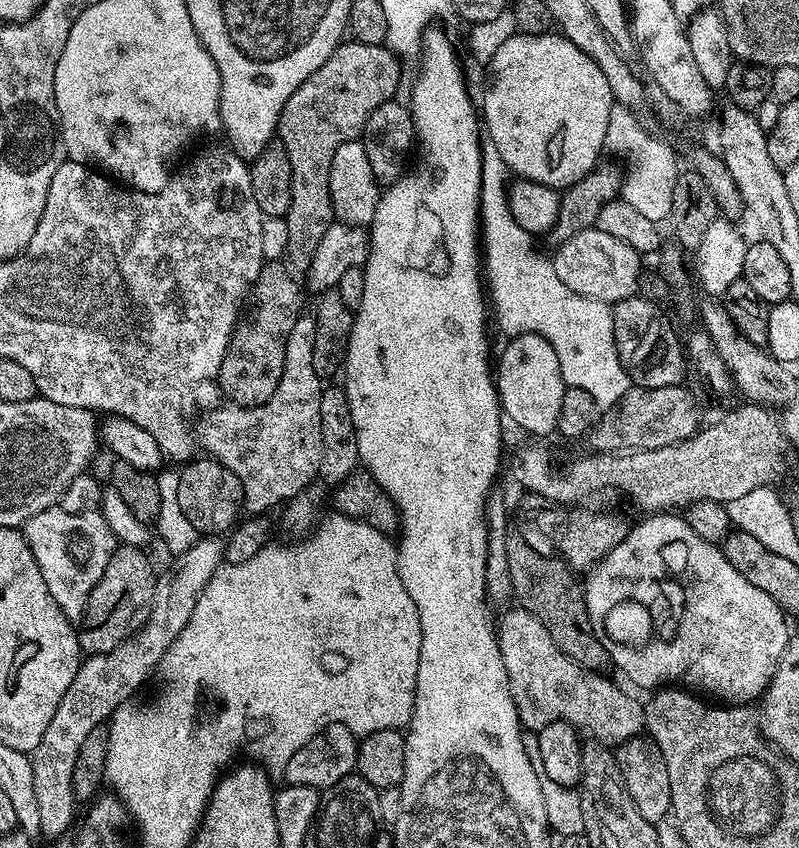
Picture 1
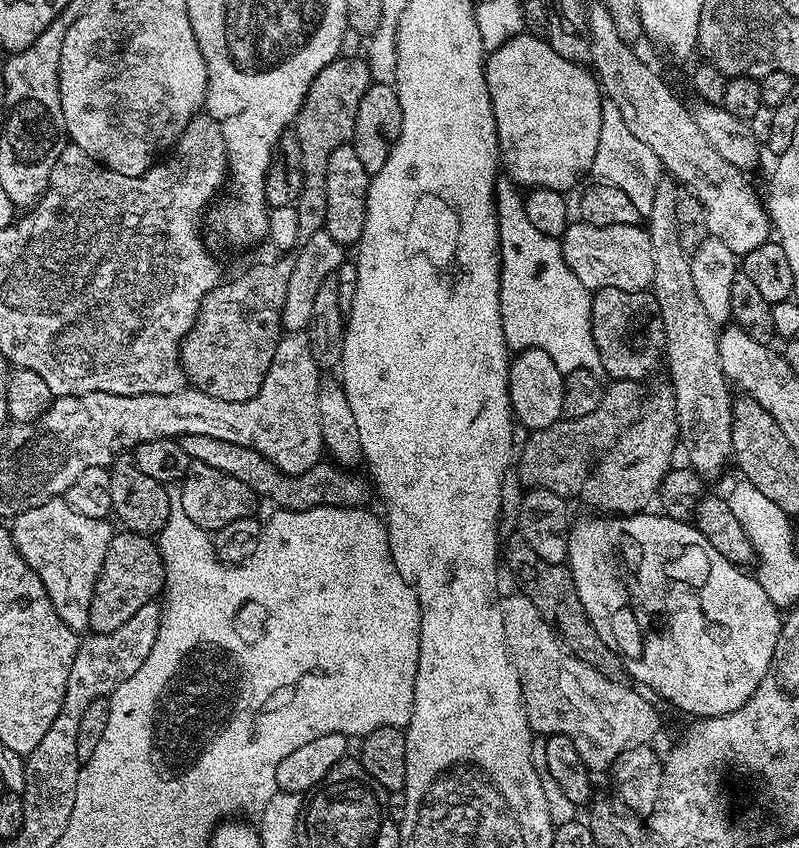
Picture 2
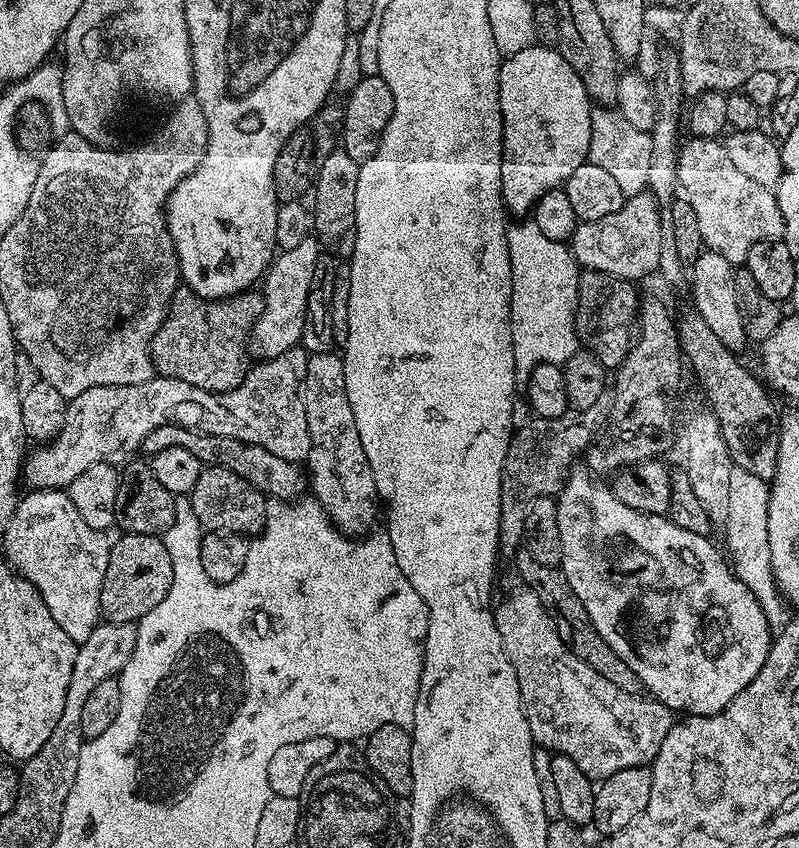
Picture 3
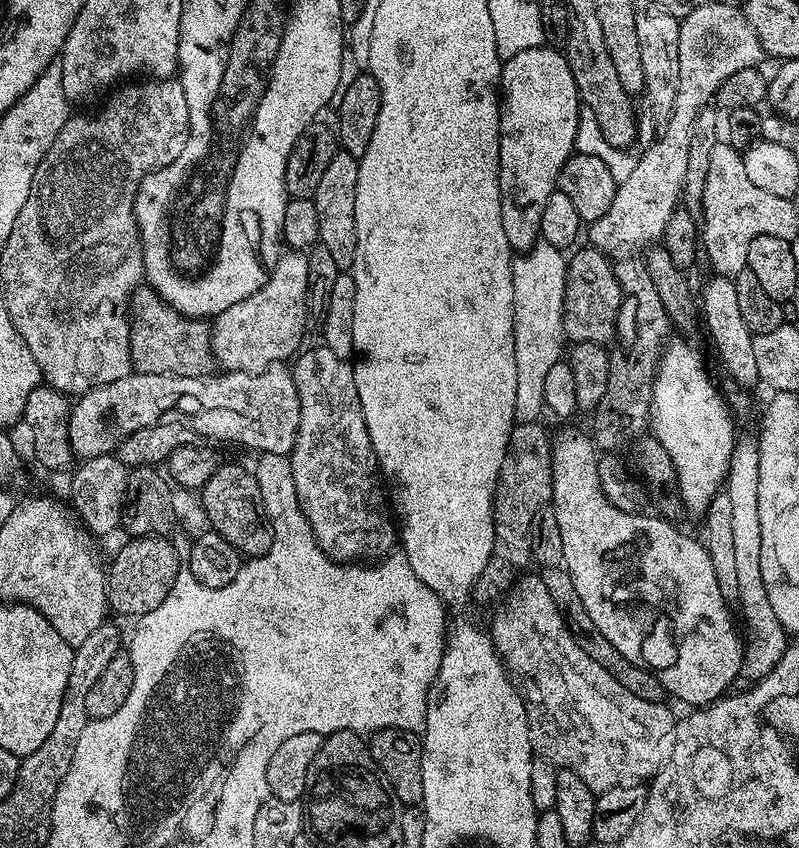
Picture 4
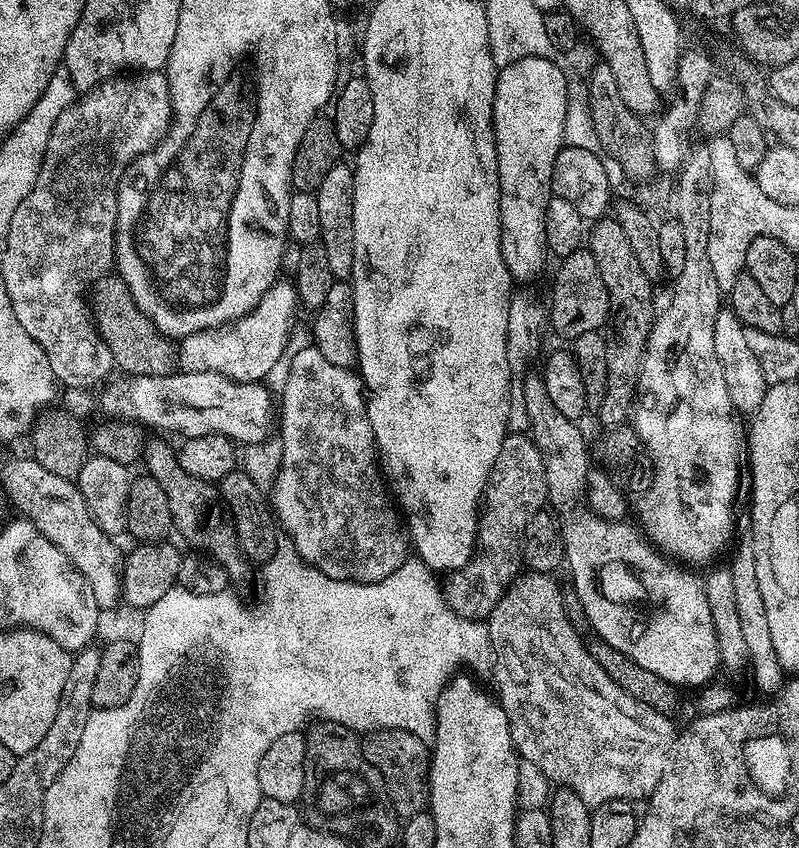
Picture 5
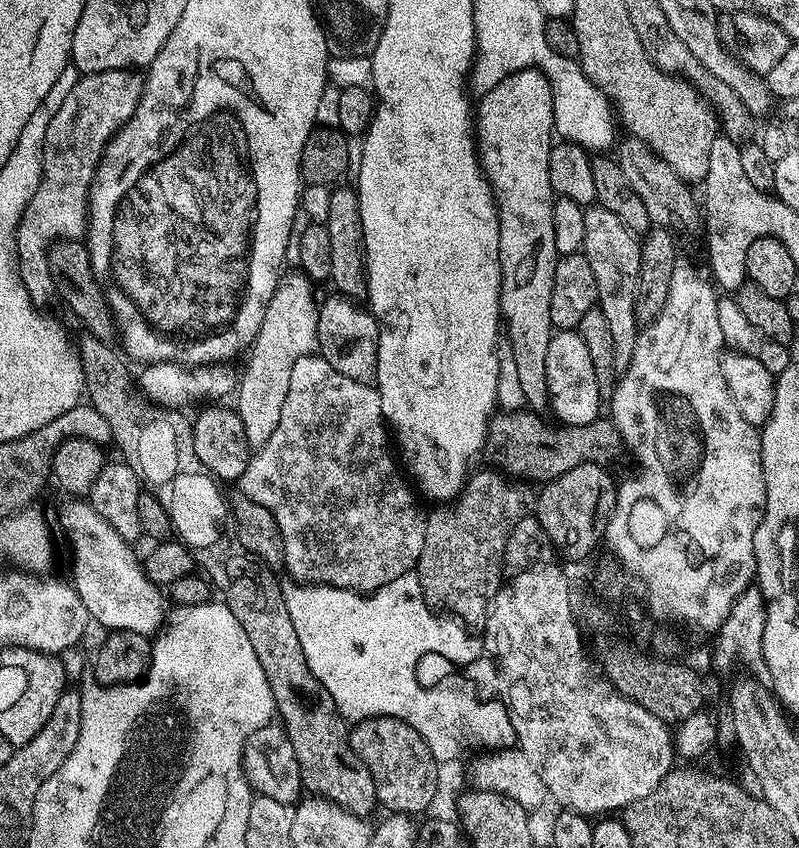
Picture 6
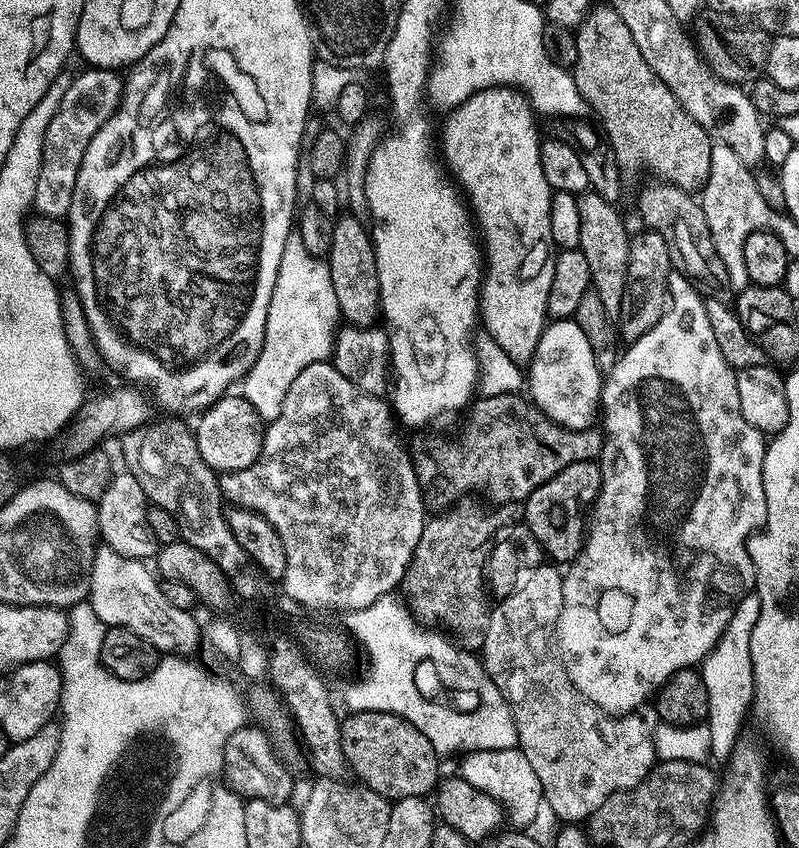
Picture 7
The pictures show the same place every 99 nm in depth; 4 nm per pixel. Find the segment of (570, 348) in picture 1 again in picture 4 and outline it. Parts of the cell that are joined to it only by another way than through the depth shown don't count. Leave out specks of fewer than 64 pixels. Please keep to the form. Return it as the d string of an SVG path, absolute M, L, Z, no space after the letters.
M538 242L526 252L521 252L512 261L514 278L514 366L518 366L518 394L516 412L519 417L530 418L534 412L545 411L544 383L550 366L561 363L566 352L564 335L564 291L568 261L561 249Z

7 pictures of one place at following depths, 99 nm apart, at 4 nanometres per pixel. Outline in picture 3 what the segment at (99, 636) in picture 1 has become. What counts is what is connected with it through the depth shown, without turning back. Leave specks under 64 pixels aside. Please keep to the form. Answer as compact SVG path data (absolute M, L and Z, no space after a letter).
M129 532L111 545L106 562L106 578L102 582L100 611L105 621L114 624L136 624L166 594L170 594L170 582L174 582L172 552L166 550L160 536L147 536Z

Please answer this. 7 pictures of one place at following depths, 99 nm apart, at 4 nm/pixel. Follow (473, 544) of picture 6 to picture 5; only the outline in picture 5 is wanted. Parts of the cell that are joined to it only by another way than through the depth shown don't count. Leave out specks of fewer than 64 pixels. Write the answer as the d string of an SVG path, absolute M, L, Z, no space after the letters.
M531 435L505 436L482 497L472 558L468 564L451 573L442 584L445 602L463 620L487 621L508 585L521 575L526 522L533 512L541 511L548 503L546 470L542 454Z

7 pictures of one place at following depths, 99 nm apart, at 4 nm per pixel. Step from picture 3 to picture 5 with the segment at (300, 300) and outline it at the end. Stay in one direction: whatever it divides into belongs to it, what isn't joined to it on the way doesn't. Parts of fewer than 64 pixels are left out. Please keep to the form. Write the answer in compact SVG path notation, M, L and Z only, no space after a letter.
M277 281L263 298L256 304L254 310L240 320L223 329L212 329L206 332L195 332L183 337L176 348L176 364L181 372L188 373L218 373L228 380L240 384L259 383L267 376L274 366L283 359L288 347L288 337L291 336L294 325L294 312L299 307L299 295L293 283Z

